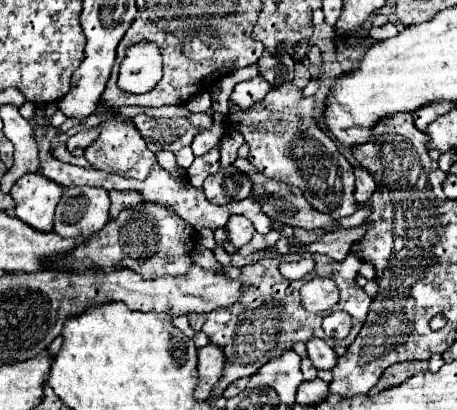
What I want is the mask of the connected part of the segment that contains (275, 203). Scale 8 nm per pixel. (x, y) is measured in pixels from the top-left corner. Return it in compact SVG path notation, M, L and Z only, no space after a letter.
M237 158L233 162L233 166L241 168L247 176L253 178L253 196L259 198L261 206L263 206L263 212L271 218L271 220L279 220L283 224L289 224L289 226L299 226L299 228L305 228L305 230L315 230L315 228L331 228L333 220L331 216L323 214L323 212L317 212L315 208L309 206L309 202L305 200L303 192L295 186L289 186L289 184L283 184L283 182L277 182L273 178L267 178L263 176L259 170L255 170L255 166L247 160L247 158Z

